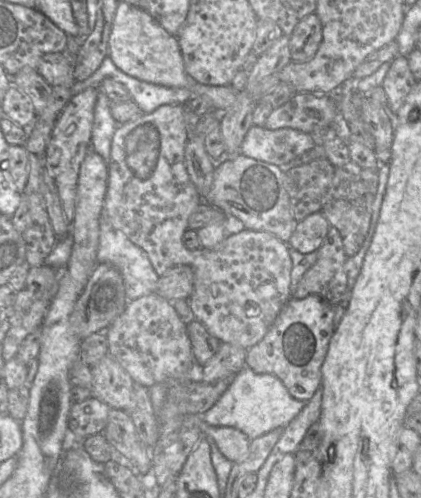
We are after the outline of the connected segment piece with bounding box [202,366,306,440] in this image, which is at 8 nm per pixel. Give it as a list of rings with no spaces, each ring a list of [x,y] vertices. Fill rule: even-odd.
[[[245,366],[233,376],[228,388],[202,418],[212,426],[236,428],[252,440],[273,429],[285,428],[305,403],[292,397],[276,376],[258,374]]]

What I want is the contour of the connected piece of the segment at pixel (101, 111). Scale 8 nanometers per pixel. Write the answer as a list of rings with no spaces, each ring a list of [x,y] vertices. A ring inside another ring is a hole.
[[[98,87],[94,108],[91,149],[99,154],[107,165],[110,161],[112,138],[119,125],[111,114],[109,101],[104,91]]]

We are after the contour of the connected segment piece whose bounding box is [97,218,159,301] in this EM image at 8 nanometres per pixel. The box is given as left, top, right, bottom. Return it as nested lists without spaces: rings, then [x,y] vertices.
[[[101,218],[99,229],[97,261],[120,271],[128,301],[155,293],[159,276],[146,252],[105,218]]]

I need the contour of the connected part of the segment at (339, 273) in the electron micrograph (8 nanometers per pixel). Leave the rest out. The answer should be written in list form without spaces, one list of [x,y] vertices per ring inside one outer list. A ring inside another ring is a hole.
[[[330,225],[326,238],[317,250],[316,262],[303,274],[294,298],[318,296],[330,305],[339,304],[346,291],[346,256],[339,231]]]

